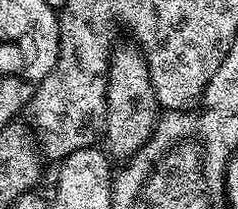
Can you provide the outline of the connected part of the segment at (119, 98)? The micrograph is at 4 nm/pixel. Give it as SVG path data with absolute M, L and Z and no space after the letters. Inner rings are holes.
M133 42L119 43L111 51L110 67L106 69L106 126L104 148L111 157L129 158L148 142L160 119L158 96L148 74L148 62L142 49Z

